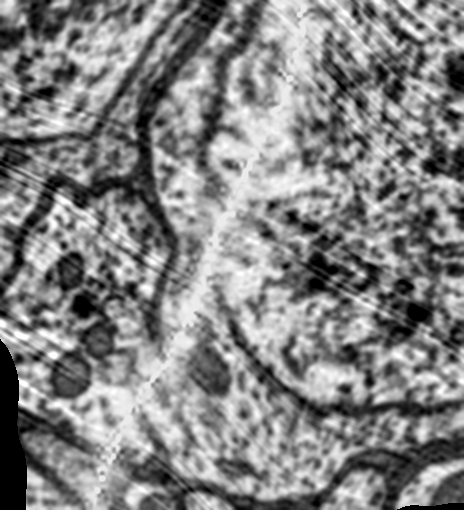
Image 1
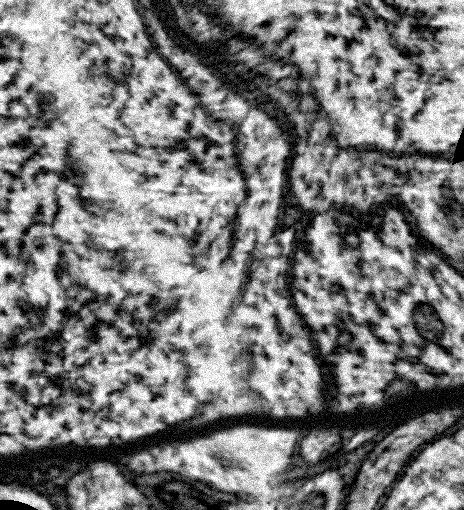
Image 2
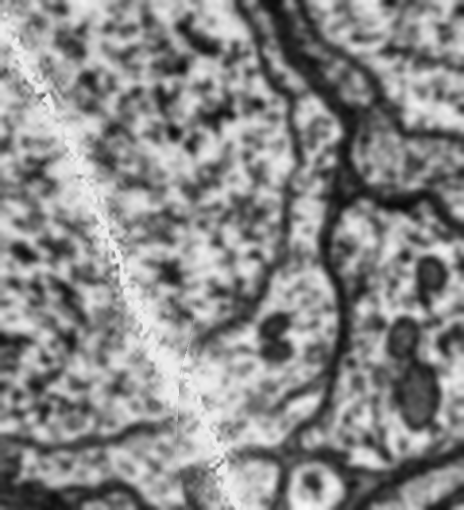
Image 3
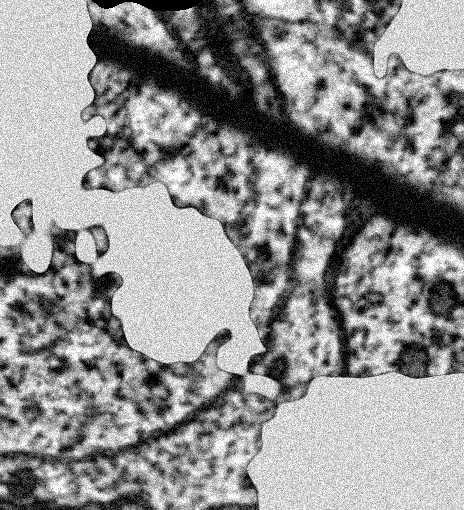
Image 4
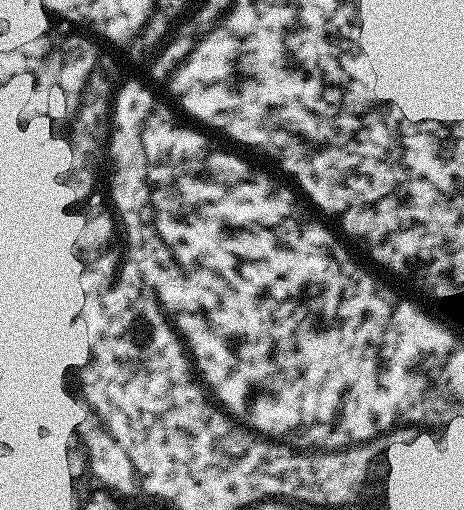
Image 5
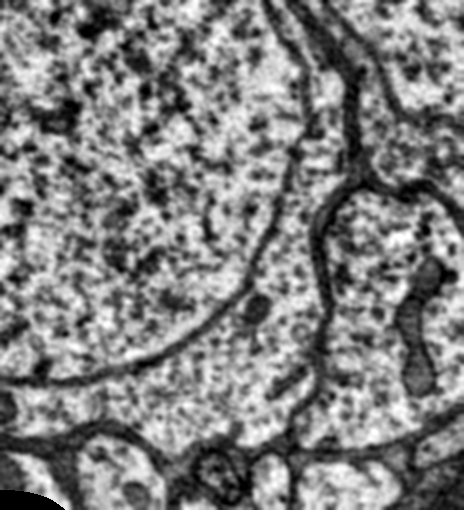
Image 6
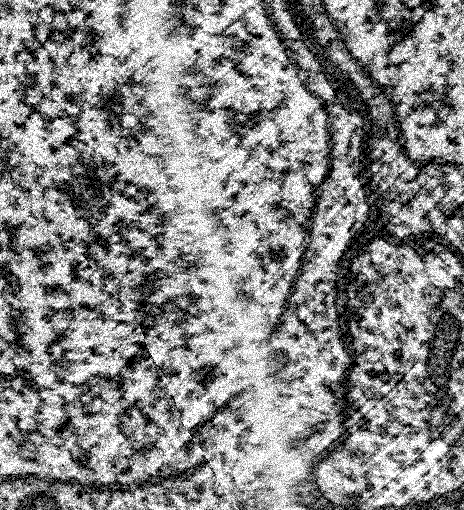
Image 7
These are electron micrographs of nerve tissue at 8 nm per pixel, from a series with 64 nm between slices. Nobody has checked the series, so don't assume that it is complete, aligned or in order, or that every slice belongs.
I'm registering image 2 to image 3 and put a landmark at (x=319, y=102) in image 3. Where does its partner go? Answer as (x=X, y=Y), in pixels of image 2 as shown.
(x=267, y=118)

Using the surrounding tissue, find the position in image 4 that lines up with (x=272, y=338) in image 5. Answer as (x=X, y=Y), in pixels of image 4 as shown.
(x=158, y=370)

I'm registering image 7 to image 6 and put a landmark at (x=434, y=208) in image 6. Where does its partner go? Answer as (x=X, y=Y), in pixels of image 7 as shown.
(x=443, y=255)

